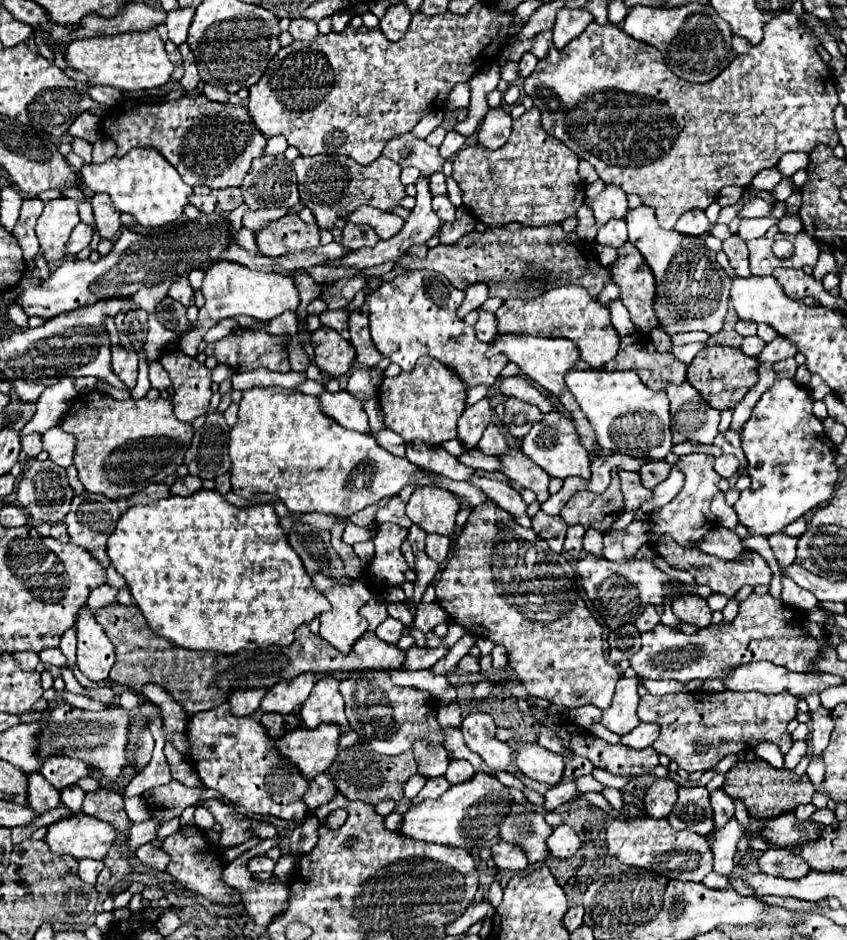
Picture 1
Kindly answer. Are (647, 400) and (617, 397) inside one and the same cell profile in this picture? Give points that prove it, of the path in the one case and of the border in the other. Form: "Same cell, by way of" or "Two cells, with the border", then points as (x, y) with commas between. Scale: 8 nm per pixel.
Same cell, by way of (632, 401)

